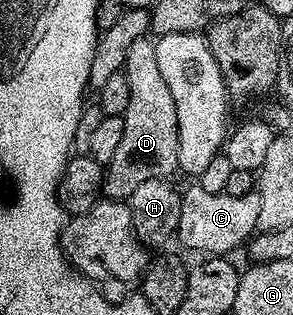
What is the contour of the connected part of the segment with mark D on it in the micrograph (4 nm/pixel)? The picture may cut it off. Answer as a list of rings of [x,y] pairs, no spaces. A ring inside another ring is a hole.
[[[149,37],[136,39],[128,48],[124,73],[128,80],[128,108],[122,113],[124,120],[124,137],[116,148],[116,156],[104,167],[102,193],[110,200],[128,200],[144,180],[166,178],[178,170],[178,121],[176,120],[176,100],[172,100],[172,92],[168,83],[160,73],[156,64],[156,48]]]

